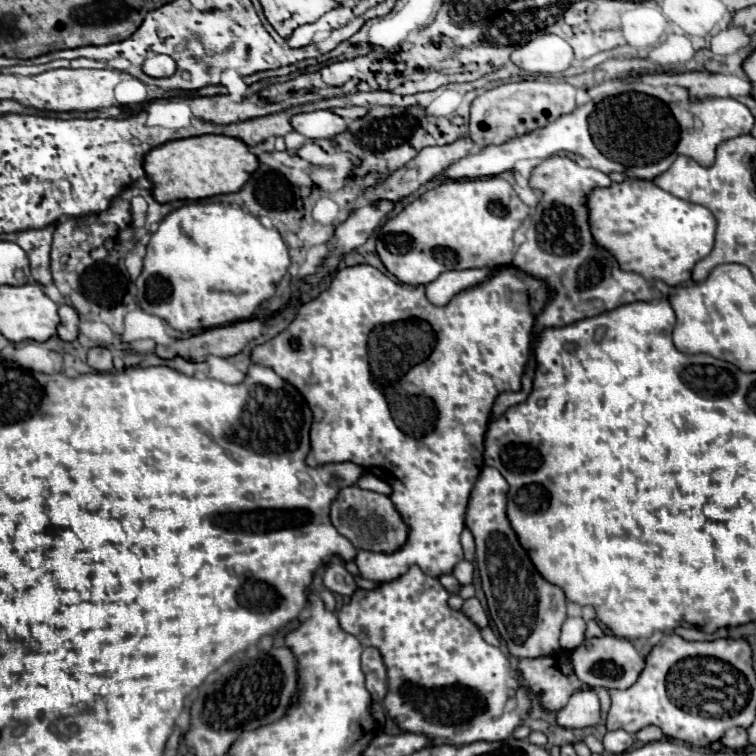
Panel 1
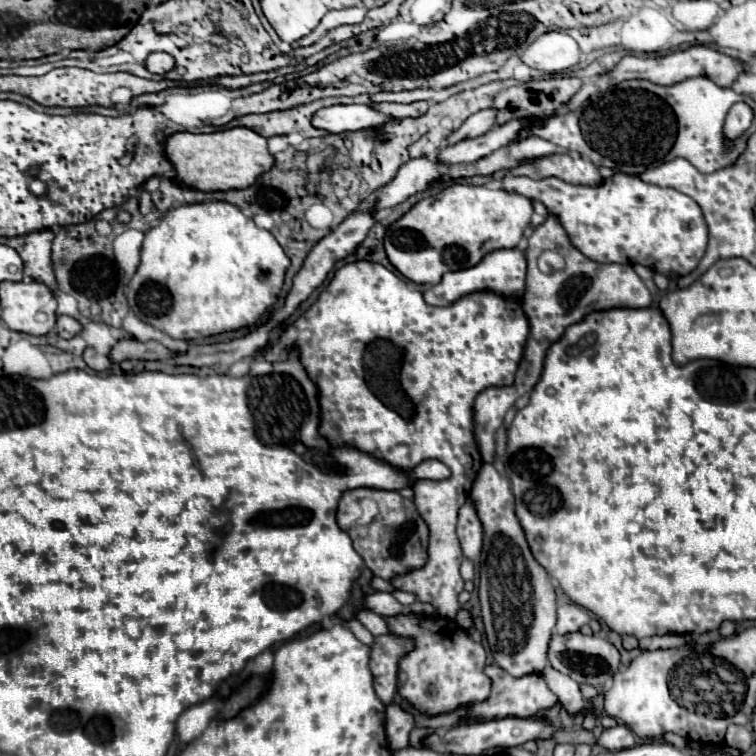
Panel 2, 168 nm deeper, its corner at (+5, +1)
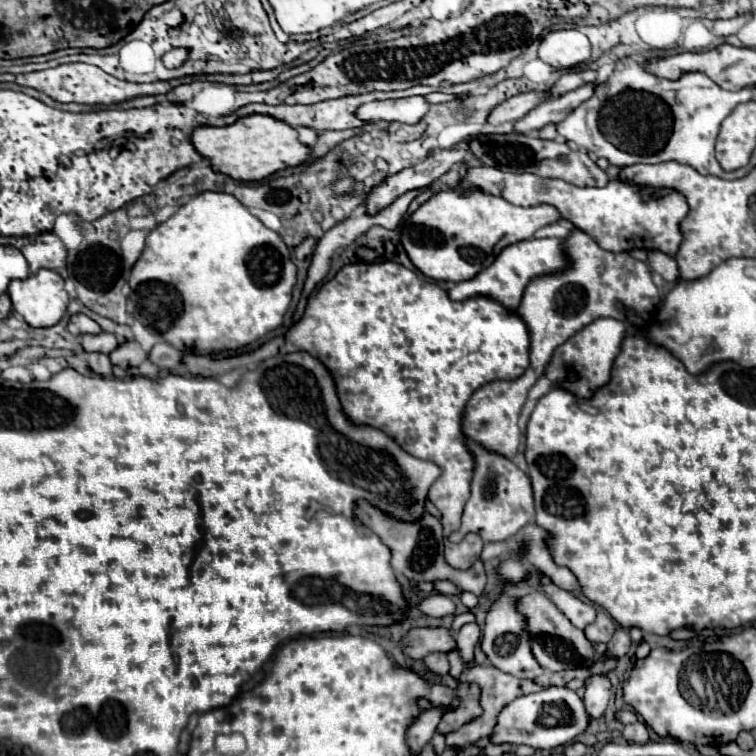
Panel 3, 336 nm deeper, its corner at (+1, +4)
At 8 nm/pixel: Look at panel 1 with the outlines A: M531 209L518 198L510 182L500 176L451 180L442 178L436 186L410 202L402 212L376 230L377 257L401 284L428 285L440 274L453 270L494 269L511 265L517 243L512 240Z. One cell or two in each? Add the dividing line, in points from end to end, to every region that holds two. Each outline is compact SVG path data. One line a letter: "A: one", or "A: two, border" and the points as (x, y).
A: one

